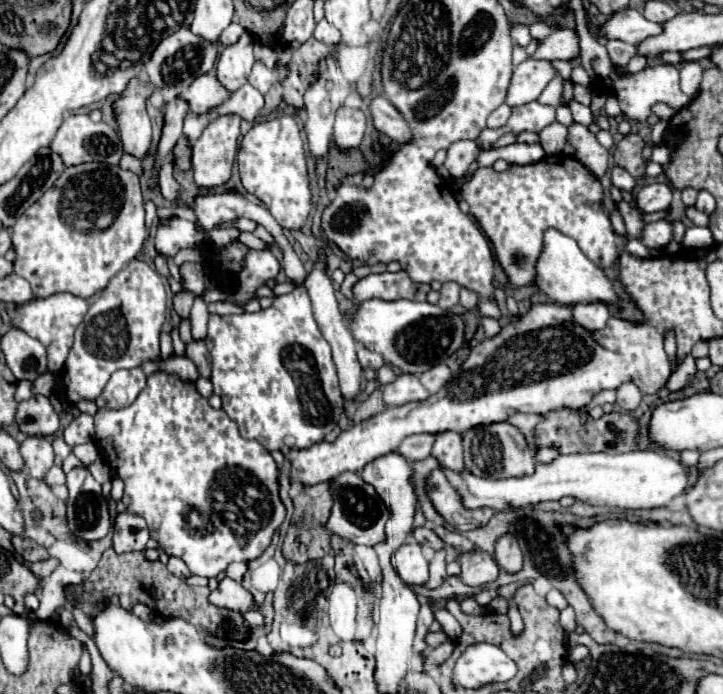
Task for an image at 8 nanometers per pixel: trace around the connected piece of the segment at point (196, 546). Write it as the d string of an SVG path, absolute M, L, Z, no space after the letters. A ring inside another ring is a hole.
M164 370L154 372L148 376L146 388L138 394L138 398L128 408L120 408L120 410L98 408L94 416L94 430L96 430L94 438L96 444L100 446L100 452L104 450L110 468L124 482L122 502L126 504L128 512L142 516L148 522L150 536L158 540L160 548L168 556L182 558L190 568L190 572L196 576L214 578L220 572L224 572L230 562L240 562L240 560L248 562L258 558L266 550L274 530L282 524L286 516L286 508L278 498L278 484L276 484L278 468L270 452L264 446L260 446L260 442L242 438L238 434L236 422L230 420L224 410L214 410L208 404L208 400L198 394L194 382L180 380L178 376L166 374ZM242 472L248 472L266 492L264 494L238 492L238 488L242 486L242 476L240 476ZM230 474L236 476L232 478L234 494L230 496L230 502L234 502L240 508L238 514L232 514L230 510L226 510L226 506L218 508L216 506L218 502L212 500L214 498L212 492L216 492L216 488L222 488L220 482L222 476L230 476ZM192 508L200 512L206 526L196 530L188 526L188 512Z

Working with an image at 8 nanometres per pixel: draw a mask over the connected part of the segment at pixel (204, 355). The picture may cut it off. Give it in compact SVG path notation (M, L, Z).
M192 340L190 344L186 344L186 358L190 358L196 364L200 376L210 378L212 360L210 360L210 354L208 354L208 348L206 348L204 340Z

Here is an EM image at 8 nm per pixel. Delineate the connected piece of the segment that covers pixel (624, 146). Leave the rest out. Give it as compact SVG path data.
M638 134L624 136L614 150L614 162L630 172L630 176L640 178L644 176L644 160L642 160L642 146L644 140Z

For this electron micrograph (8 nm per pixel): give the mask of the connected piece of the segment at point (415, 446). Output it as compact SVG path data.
M414 434L414 436L408 436L408 438L396 448L396 452L402 454L404 458L408 458L410 462L422 460L422 458L428 458L428 456L430 456L430 452L432 452L432 440L434 440L434 436Z

